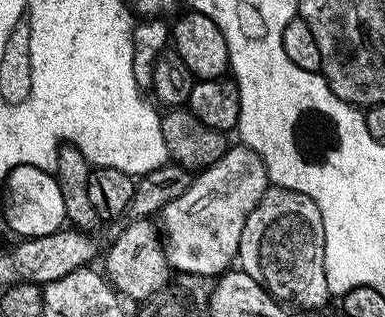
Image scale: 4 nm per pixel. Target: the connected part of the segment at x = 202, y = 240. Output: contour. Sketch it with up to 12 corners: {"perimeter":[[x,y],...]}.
{"perimeter":[[226,147],[159,213],[174,273],[216,278],[271,186]]}

